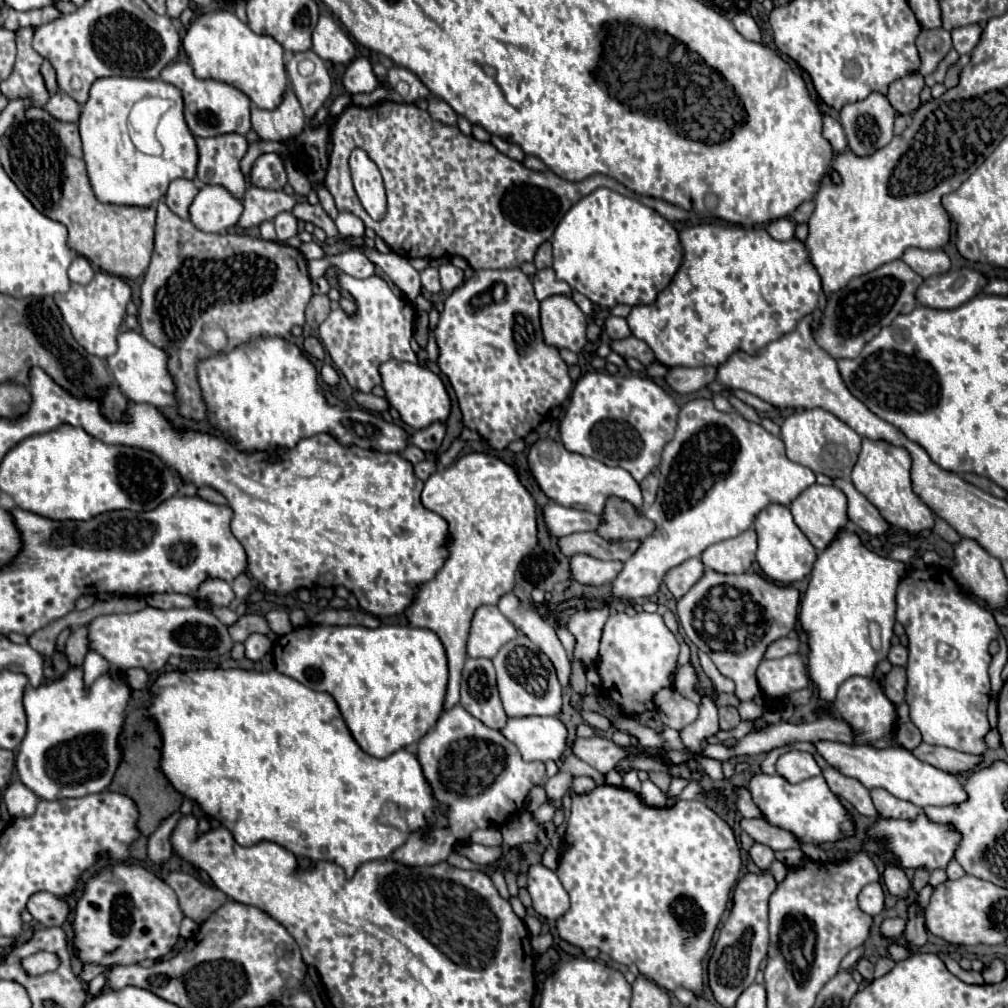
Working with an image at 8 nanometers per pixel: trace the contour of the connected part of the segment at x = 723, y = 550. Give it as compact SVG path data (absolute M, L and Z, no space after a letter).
M755 529L743 531L739 537L709 545L701 559L705 567L719 573L745 573L755 561L757 533Z

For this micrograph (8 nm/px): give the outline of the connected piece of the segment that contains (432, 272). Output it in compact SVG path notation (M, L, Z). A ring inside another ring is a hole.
M427 267L421 271L421 283L427 293L439 293L439 273L435 267Z

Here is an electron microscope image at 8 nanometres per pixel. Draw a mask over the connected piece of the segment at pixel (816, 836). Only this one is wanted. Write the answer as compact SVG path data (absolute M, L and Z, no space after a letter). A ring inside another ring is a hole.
M761 773L751 779L749 789L751 789L753 801L761 807L765 819L781 829L795 833L795 837L799 837L799 841L803 841L803 843L819 845L825 841L837 841L837 839L853 833L851 817L847 815L845 807L841 805L841 799L829 791L823 775L811 777L803 783L793 785L779 775Z

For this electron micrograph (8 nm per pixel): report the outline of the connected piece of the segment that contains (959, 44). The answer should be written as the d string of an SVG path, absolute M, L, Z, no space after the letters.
M965 25L965 27L953 29L951 35L953 35L953 47L963 55L975 49L975 45L981 41L983 29L979 25Z

